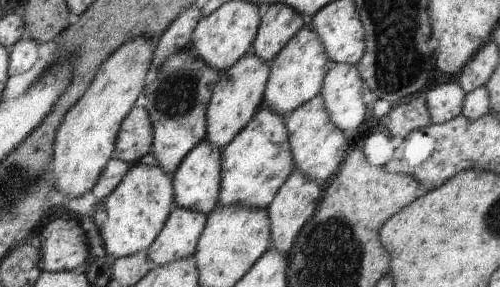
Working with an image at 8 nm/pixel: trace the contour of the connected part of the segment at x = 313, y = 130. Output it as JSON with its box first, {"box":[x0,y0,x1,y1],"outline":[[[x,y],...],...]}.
{"box":[284,95,353,188],"outline":[[[317,95],[304,106],[297,107],[284,116],[296,168],[325,188],[343,164],[353,140],[347,140],[344,132],[331,120],[324,95]]]}

